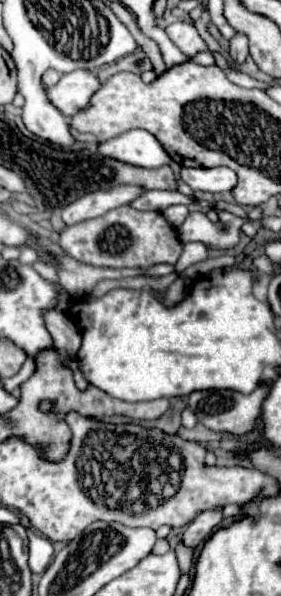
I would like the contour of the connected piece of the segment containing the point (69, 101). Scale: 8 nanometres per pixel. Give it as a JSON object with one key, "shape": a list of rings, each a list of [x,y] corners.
{"shape":[[[76,69],[64,75],[58,85],[48,89],[50,101],[66,115],[72,117],[76,111],[84,109],[90,97],[98,91],[100,81],[94,71],[90,69]]]}

